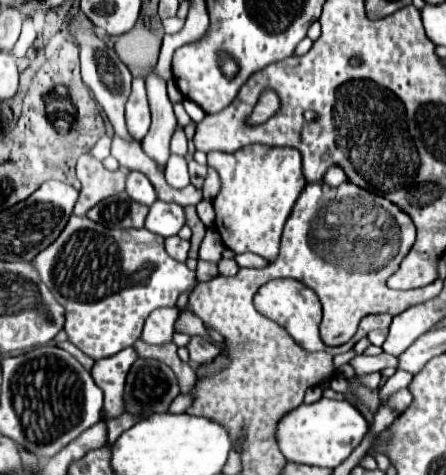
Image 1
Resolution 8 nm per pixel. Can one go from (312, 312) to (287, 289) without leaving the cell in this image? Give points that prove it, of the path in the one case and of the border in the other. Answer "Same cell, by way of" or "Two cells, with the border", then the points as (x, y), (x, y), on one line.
Same cell, by way of (305, 307)

